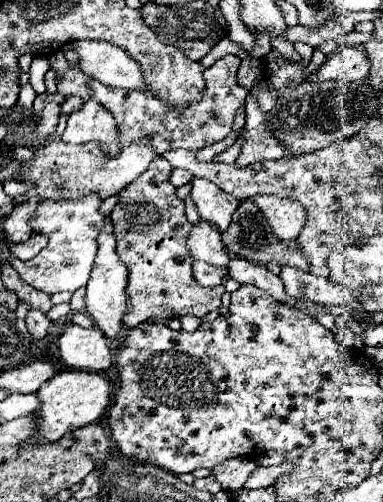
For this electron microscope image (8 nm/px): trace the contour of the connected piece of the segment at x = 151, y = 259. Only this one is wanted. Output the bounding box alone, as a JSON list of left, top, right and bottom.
[111,157,225,328]

